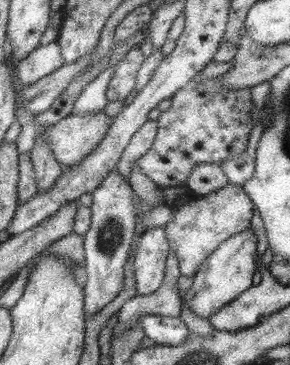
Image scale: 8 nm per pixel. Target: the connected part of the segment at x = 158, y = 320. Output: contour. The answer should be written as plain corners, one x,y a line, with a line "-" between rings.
144,314
140,317
140,327
157,345
177,346
181,344
189,330
179,317

